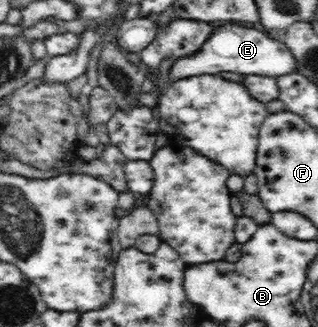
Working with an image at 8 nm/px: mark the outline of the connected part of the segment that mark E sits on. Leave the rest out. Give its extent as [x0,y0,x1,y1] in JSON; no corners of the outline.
[169,24,297,82]

